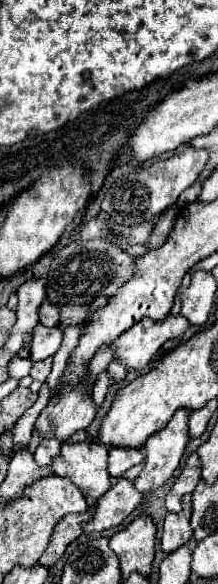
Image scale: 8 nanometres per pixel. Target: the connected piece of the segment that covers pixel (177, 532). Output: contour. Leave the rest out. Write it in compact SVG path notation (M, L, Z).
M185 495L183 497L183 511L181 513L167 513L167 517L165 517L165 527L163 527L163 537L161 537L161 549L165 553L175 551L177 547L185 545L193 537L189 517L191 517L191 497Z

